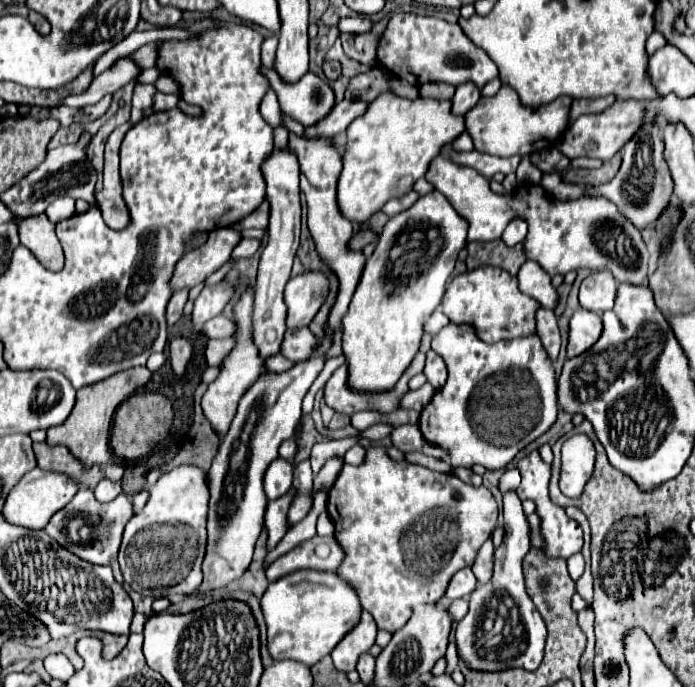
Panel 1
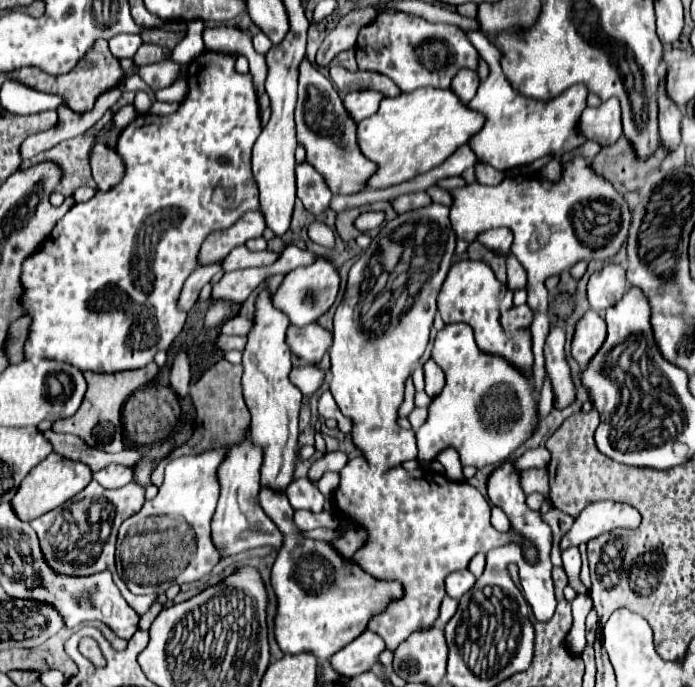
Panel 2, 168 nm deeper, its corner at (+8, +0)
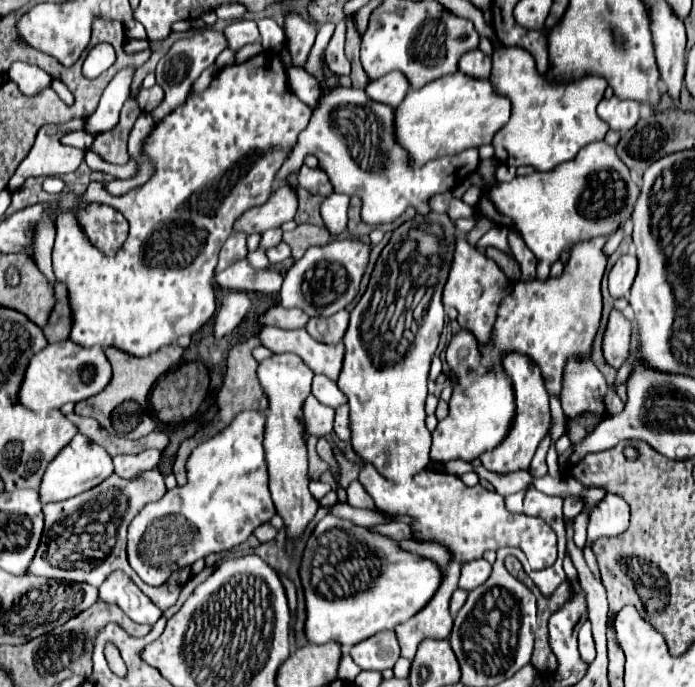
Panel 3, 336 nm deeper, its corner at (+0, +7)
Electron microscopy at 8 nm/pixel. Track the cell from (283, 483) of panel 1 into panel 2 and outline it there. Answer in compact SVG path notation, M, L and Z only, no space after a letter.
M266 486L258 494L262 510L284 532L284 546L272 566L272 590L278 606L274 616L274 636L284 654L316 654L326 662L332 654L364 632L368 618L380 612L390 598L400 598L398 582L380 582L362 572L350 560L340 558L328 542L316 542L300 536L292 522L292 506L286 494L276 494Z

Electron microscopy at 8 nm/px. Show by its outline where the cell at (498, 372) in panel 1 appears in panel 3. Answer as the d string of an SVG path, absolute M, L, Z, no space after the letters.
M462 329L458 335L452 337L446 349L446 361L452 373L458 377L458 385L454 387L450 399L450 413L444 421L438 423L436 431L432 433L432 451L430 457L434 463L448 463L452 459L472 461L482 453L500 445L508 429L512 425L512 417L516 411L514 391L510 385L508 375L504 373L480 373L480 351L478 341L472 333Z

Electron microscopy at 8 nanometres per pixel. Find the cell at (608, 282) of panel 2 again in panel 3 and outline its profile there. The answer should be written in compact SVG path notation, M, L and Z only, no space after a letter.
M626 253L616 261L616 265L614 265L614 269L610 271L610 277L608 277L608 289L610 289L610 295L614 299L628 297L630 287L632 287L634 277L636 277L636 271L638 271L636 255Z

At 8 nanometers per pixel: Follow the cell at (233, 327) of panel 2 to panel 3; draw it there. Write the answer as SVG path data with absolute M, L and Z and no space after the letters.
M272 307L270 311L266 311L266 315L260 319L264 325L274 325L274 327L284 327L284 329L300 329L306 327L308 323L308 315L304 315L304 311L300 309L284 309L284 307Z

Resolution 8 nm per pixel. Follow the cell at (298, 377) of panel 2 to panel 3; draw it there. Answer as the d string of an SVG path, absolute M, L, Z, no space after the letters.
M316 375L316 377L314 377L312 395L314 395L322 405L328 405L328 407L332 407L332 409L336 409L336 407L340 407L340 405L344 405L344 403L348 401L346 395L338 389L338 385L336 385L332 379L324 377L324 375Z

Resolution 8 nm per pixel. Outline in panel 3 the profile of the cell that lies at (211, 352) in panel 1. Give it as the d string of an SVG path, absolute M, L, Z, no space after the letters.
M264 327L260 339L274 353L294 353L298 355L314 373L322 373L332 381L338 379L344 359L344 345L328 345L312 339L306 329L280 329Z

